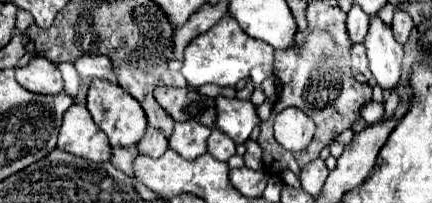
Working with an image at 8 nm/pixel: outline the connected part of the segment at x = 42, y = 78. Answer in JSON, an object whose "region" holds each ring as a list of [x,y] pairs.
{"region":[[[34,56],[24,68],[16,68],[16,82],[36,94],[58,94],[64,88],[58,66],[44,56]]]}

